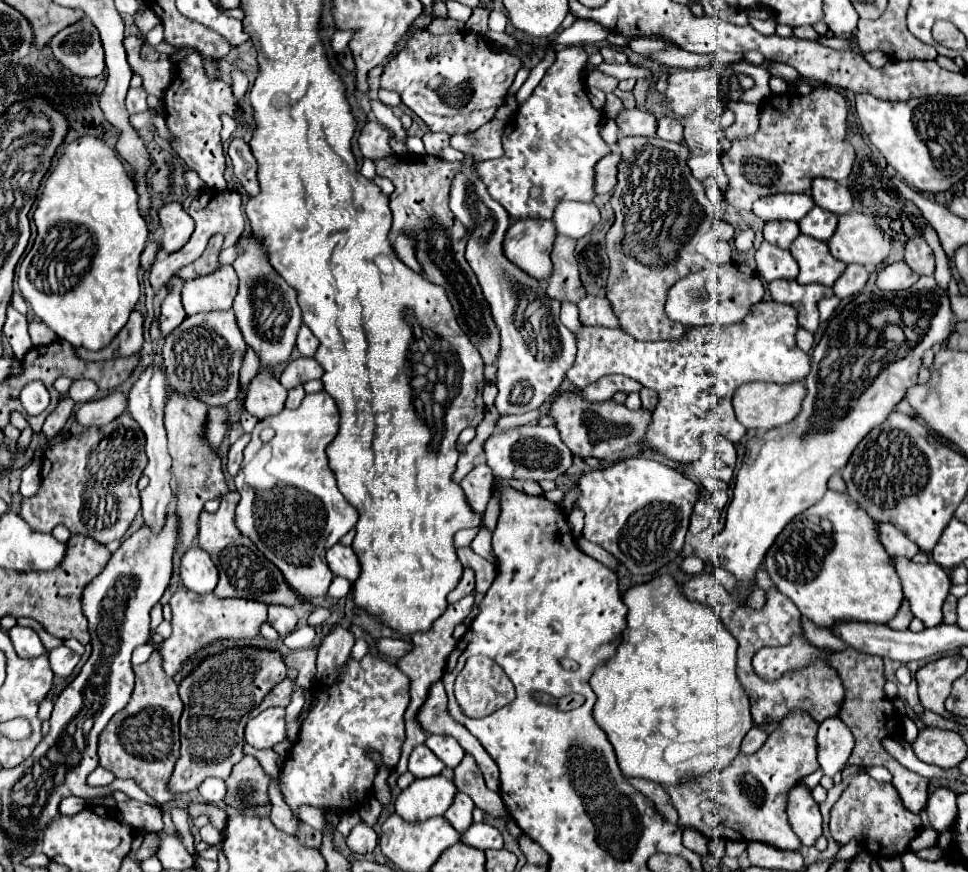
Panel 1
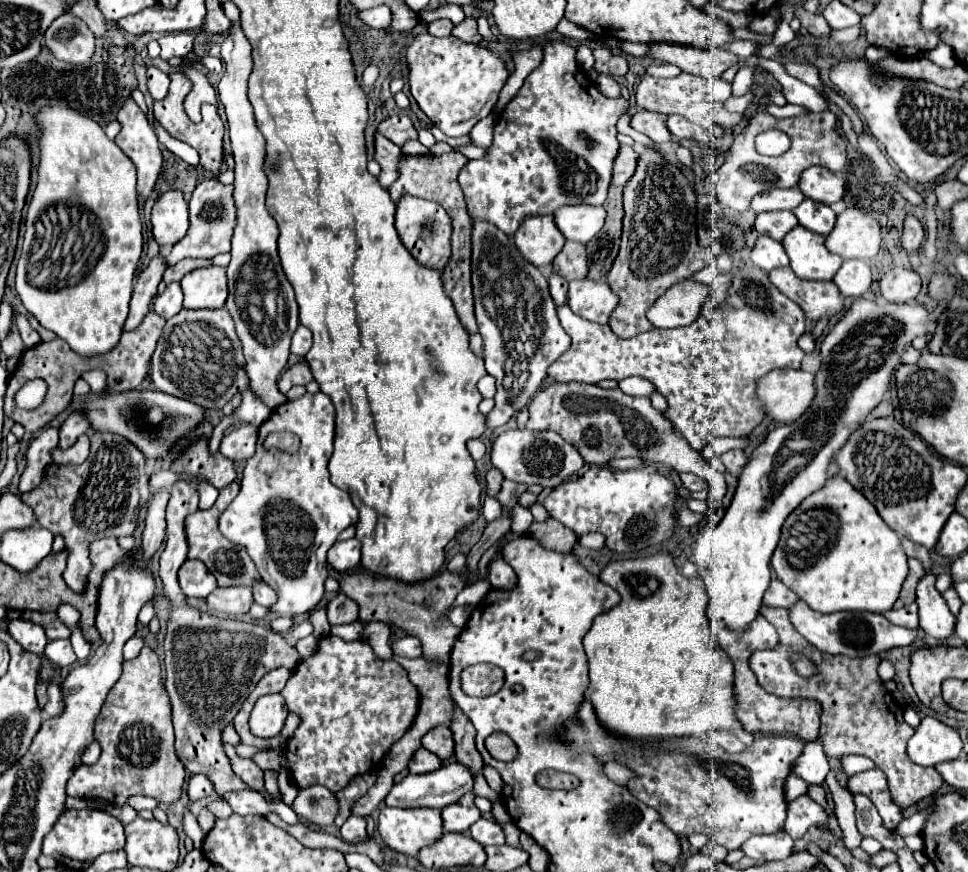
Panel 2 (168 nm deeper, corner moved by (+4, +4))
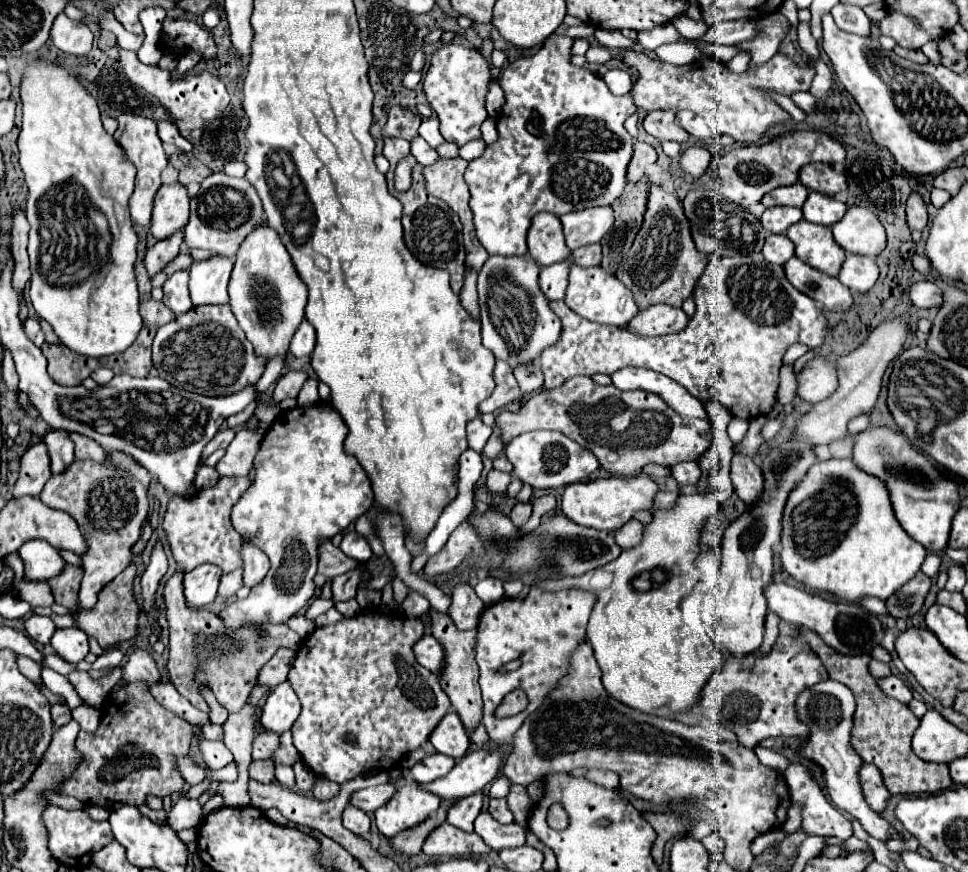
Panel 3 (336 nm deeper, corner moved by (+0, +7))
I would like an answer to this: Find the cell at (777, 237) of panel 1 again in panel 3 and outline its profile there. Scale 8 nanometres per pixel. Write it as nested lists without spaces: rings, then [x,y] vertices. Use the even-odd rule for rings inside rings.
[[[775,206],[767,208],[761,216],[761,224],[765,230],[773,234],[785,234],[789,226],[799,222],[803,218],[801,208],[789,208],[789,206]]]

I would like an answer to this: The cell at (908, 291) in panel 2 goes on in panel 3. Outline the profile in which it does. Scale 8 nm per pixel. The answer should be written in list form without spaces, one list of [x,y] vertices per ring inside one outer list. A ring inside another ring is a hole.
[[[917,282],[909,290],[909,300],[919,308],[939,308],[943,304],[943,292],[933,282]]]

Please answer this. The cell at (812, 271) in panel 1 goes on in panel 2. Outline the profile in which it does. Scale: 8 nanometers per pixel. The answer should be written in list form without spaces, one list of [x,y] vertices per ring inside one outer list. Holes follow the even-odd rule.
[[[801,225],[787,233],[783,247],[791,259],[791,269],[795,269],[795,275],[801,279],[829,281],[843,263],[839,255],[827,251],[823,235],[811,233]]]

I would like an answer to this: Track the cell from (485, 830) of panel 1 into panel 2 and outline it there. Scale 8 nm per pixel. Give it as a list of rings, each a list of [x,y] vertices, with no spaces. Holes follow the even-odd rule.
[[[483,817],[471,825],[469,833],[471,833],[471,837],[473,837],[477,843],[481,843],[483,847],[485,847],[485,845],[503,845],[503,843],[505,843],[501,825],[495,823],[495,821],[483,819]]]

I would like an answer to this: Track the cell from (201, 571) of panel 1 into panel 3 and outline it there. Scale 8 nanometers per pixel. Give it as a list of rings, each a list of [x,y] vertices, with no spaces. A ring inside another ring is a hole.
[[[201,564],[183,578],[185,598],[191,608],[203,608],[217,598],[217,588],[223,572],[215,564]]]

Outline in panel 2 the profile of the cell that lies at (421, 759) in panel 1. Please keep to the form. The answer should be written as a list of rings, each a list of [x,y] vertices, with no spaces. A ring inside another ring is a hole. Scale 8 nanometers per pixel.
[[[419,747],[415,753],[413,753],[413,757],[411,757],[411,761],[409,761],[409,771],[411,773],[431,773],[431,771],[437,771],[441,767],[441,759],[437,757],[437,755],[433,755],[433,753],[429,753],[427,749],[423,749],[423,747]]]

